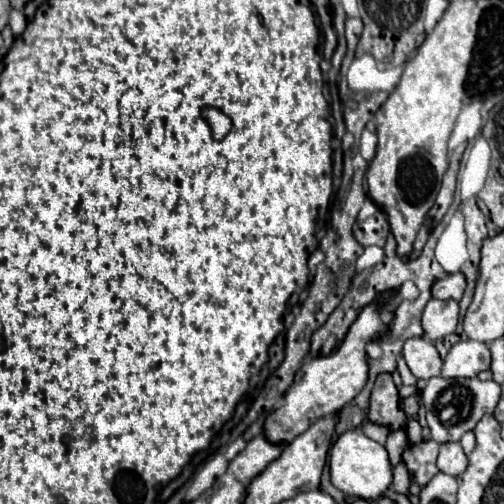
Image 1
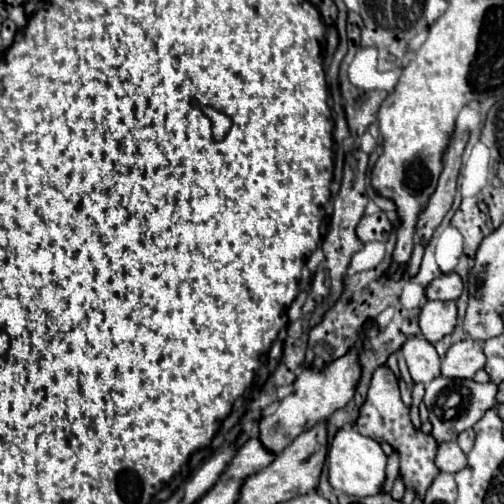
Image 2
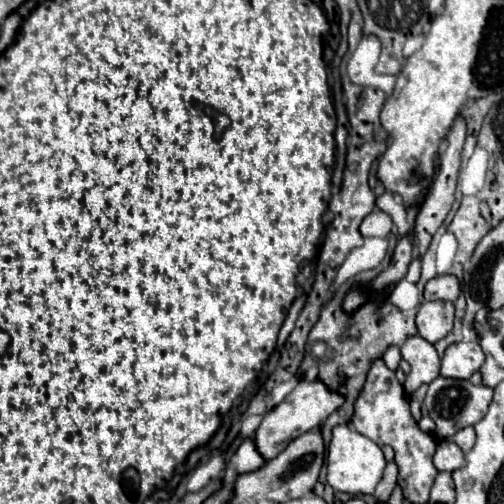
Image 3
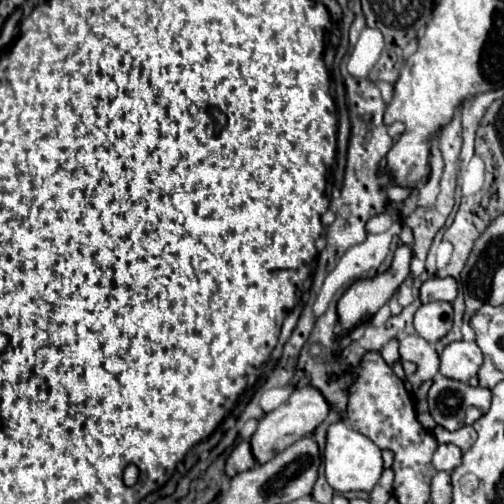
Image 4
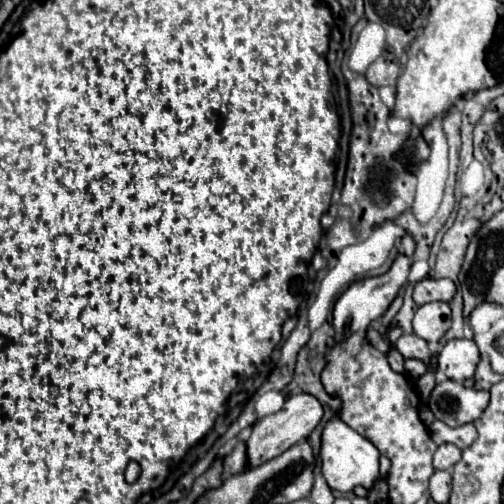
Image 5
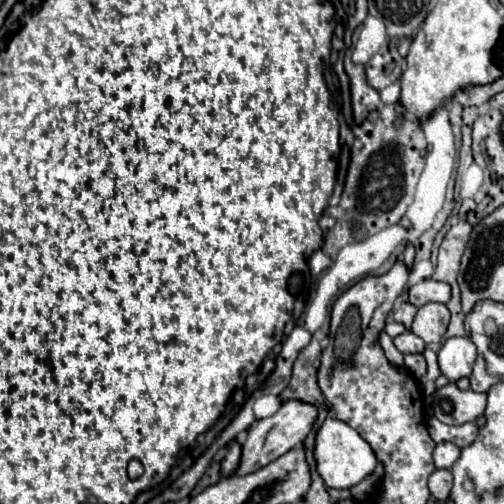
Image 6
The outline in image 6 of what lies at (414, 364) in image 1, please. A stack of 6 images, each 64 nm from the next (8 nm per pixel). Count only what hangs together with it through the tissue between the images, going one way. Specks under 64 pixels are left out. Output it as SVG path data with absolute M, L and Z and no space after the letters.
M404 332L404 334L400 334L400 336L394 338L394 346L396 346L402 354L414 354L414 352L422 354L426 344L424 344L424 340L418 338L416 334L412 334L412 332Z

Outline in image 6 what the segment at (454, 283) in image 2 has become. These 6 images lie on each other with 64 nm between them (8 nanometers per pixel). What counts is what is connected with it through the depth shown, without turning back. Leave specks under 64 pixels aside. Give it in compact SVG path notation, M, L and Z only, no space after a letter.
M422 280L410 286L408 298L410 298L410 304L414 304L416 308L428 302L446 302L450 298L450 286L436 280Z

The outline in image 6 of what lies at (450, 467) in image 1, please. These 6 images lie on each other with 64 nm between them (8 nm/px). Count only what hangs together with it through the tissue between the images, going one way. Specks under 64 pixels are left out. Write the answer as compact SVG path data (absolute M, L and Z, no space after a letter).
M452 442L438 444L434 448L434 454L432 454L436 468L450 468L458 460L458 456L460 456L460 448L456 444L452 444Z

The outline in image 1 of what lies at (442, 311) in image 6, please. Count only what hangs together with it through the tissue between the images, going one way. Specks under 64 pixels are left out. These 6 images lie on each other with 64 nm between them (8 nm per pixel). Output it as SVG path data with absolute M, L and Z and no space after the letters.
M432 298L422 314L424 336L430 340L444 338L456 330L458 324L458 302L456 300L436 300Z

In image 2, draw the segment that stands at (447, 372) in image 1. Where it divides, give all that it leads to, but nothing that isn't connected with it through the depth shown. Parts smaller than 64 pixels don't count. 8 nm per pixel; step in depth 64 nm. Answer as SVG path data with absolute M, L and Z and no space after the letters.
M462 340L448 348L442 360L442 374L446 378L472 378L476 370L484 368L484 352L476 340Z

